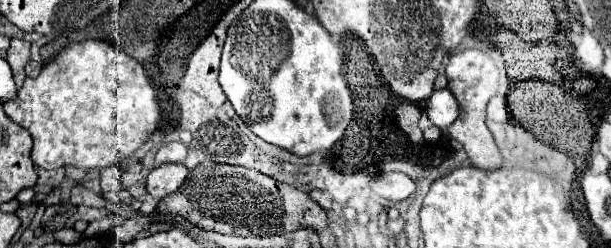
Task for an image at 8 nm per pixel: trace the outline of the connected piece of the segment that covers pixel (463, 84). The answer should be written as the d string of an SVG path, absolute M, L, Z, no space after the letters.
M466 49L458 51L450 57L446 65L446 77L448 77L448 89L456 95L460 103L460 117L448 127L446 135L450 139L456 139L464 145L466 155L474 167L480 169L500 169L502 167L502 155L494 143L492 133L484 125L486 119L486 105L488 101L496 95L498 85L500 85L500 67L498 63L484 51L480 49Z

